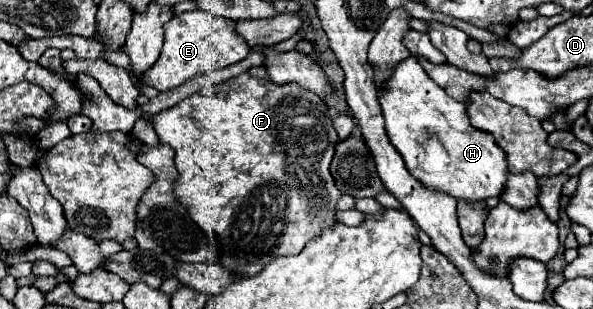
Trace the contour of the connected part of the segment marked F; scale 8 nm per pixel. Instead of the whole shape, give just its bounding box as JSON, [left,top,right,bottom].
[153,73,341,277]

